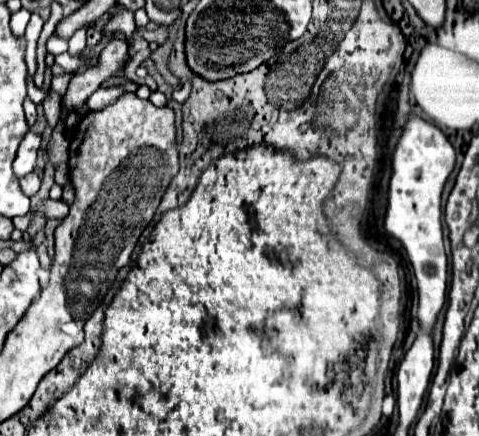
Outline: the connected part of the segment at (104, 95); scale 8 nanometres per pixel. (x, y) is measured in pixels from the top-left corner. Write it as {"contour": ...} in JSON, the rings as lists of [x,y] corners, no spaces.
{"contour":[[[127,81],[127,83],[123,83],[123,85],[115,85],[115,87],[107,87],[107,89],[101,87],[99,91],[95,91],[95,93],[89,97],[87,107],[89,107],[89,111],[101,111],[101,109],[113,105],[121,95],[125,95],[125,93],[135,93],[135,91],[137,91],[137,83],[133,83],[133,81]]]}

